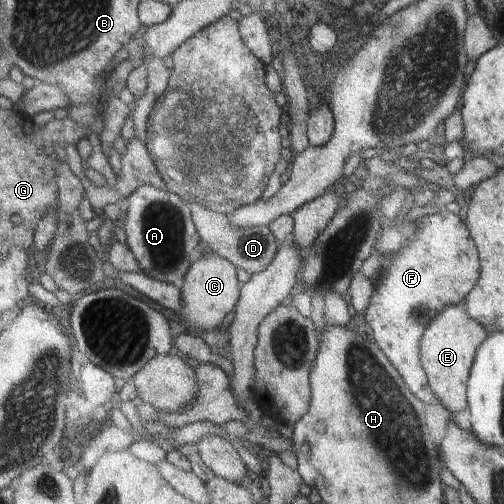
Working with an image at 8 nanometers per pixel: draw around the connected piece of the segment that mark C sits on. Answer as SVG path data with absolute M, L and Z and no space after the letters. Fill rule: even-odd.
M209 253L193 261L183 278L184 314L179 317L188 332L218 330L227 314L236 310L241 286L237 269L236 264L219 253Z

